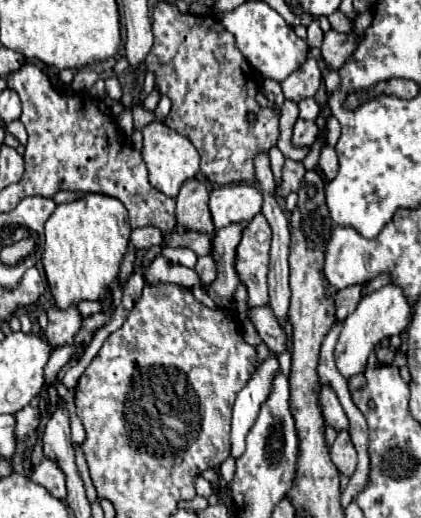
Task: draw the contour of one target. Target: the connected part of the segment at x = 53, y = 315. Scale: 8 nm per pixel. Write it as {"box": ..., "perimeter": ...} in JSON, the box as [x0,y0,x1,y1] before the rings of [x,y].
{"box":[45,307,81,347],"perimeter":[[[53,307],[47,311],[49,325],[45,329],[45,337],[53,347],[69,345],[71,339],[75,339],[75,331],[79,331],[81,317],[75,307],[69,307],[65,311]]]}

